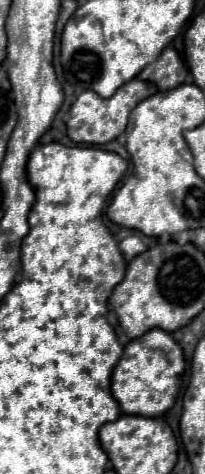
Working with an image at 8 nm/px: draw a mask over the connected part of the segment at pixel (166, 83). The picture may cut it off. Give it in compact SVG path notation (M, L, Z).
M165 48L161 56L149 66L145 66L145 70L141 70L139 74L141 80L157 84L159 90L171 90L183 84L185 76L187 76L187 68L183 66L179 54L173 48Z

